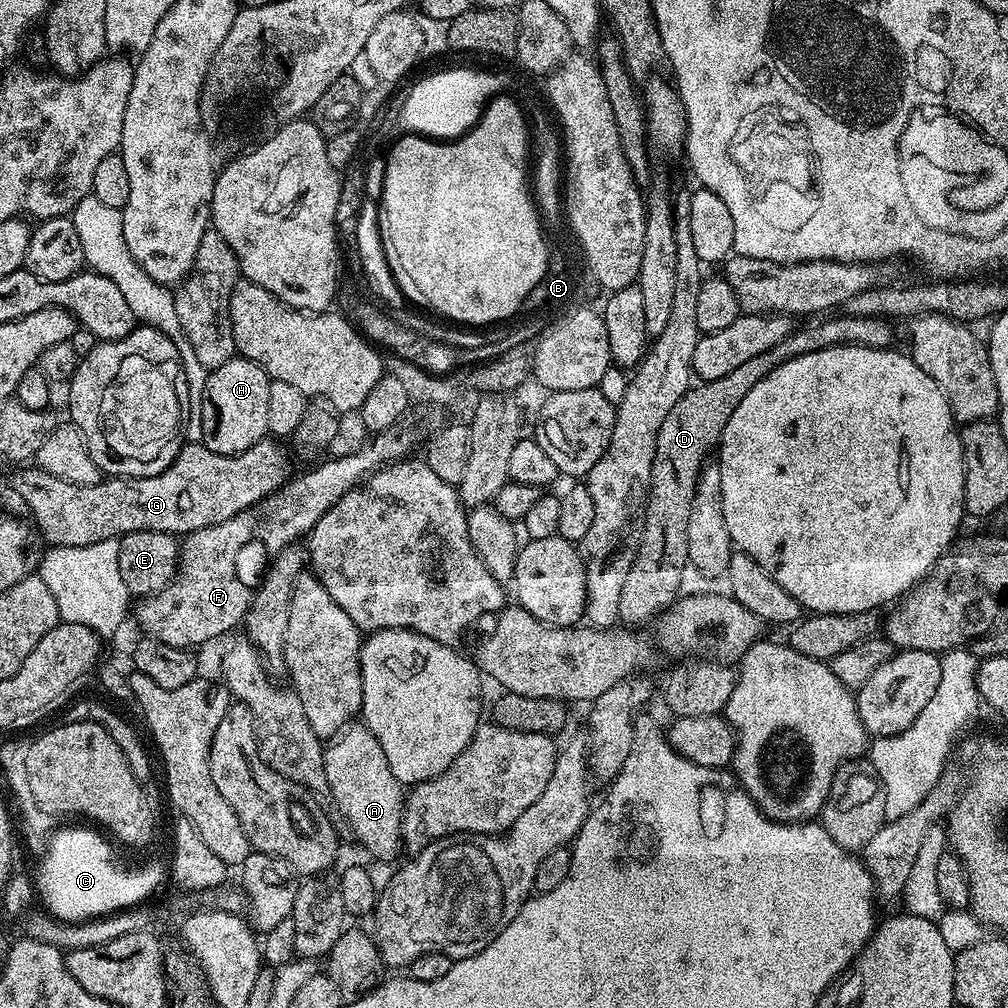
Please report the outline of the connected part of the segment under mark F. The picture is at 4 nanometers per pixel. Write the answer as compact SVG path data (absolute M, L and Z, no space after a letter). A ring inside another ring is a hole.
M249 510L242 514L234 514L234 518L226 518L226 522L218 522L218 526L206 526L197 532L189 532L179 545L179 567L175 576L164 589L143 597L140 604L135 605L134 620L145 637L166 642L166 646L195 649L195 644L204 644L207 640L216 640L227 634L231 628L239 629L248 607L252 601L253 589L247 588L236 573L236 559L240 556L240 548L244 548L256 536L256 527L260 524L259 511Z

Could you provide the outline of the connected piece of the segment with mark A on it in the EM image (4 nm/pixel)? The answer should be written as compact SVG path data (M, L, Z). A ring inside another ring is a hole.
M363 726L351 728L339 733L324 748L327 795L332 796L337 810L348 819L361 846L380 860L392 860L402 849L406 788L398 782L398 778L394 778L394 770L390 770L390 762L386 762L386 753L382 750L382 742L378 742L375 734Z

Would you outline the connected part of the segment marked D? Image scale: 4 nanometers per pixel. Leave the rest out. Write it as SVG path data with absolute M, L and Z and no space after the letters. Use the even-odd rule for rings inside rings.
M840 314L817 319L820 320L817 324L808 324L805 328L797 327L789 336L782 338L782 342L742 362L742 366L730 370L730 374L725 374L723 378L693 383L686 394L674 402L670 414L666 414L666 422L662 422L656 435L654 466L650 474L643 526L640 529L639 549L635 552L634 562L623 583L622 593L619 594L621 623L640 626L636 624L651 617L653 619L679 597L684 572L689 565L687 523L698 478L706 467L704 459L719 449L726 422L730 422L730 414L738 410L738 402L742 402L742 398L754 390L756 383L762 382L770 370L778 370L778 366L794 358L802 358L802 354L814 354L834 346L862 346L870 350L882 350L895 345L896 332L888 325L891 323L885 317L836 315Z

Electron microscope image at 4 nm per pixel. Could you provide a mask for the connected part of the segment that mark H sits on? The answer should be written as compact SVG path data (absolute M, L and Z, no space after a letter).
M239 354L230 362L222 362L222 366L211 369L206 378L205 390L202 391L202 443L214 454L236 456L242 450L250 450L259 440L269 435L266 422L266 406L270 402L270 386L272 380L254 362Z

